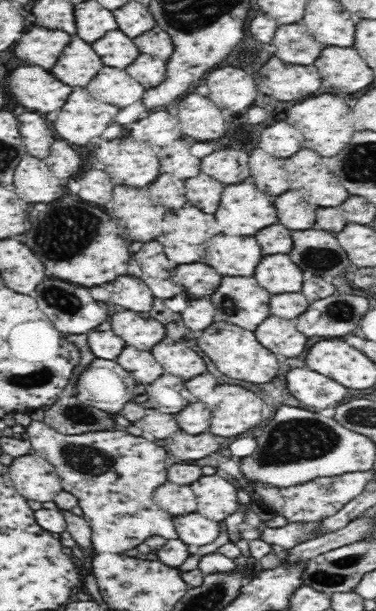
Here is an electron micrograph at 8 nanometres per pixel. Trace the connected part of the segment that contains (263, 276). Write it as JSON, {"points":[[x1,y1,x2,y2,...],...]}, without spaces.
{"points":[[272,254,264,256,254,276,258,284,270,295,283,294,286,292,301,292,303,270,290,258,288,254]]}

